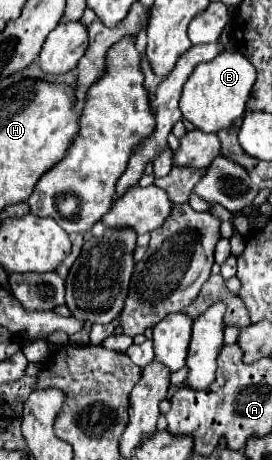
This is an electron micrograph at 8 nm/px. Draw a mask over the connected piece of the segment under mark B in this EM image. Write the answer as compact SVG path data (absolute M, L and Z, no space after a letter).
M225 50L211 62L201 62L193 68L179 100L183 118L201 132L219 132L223 128L229 128L233 120L245 112L245 104L253 84L255 68L249 64L249 60L241 52Z

